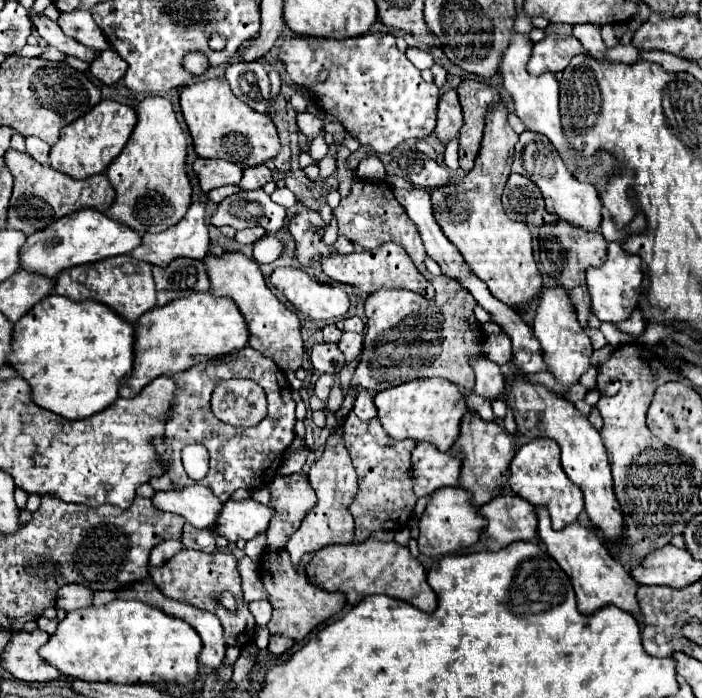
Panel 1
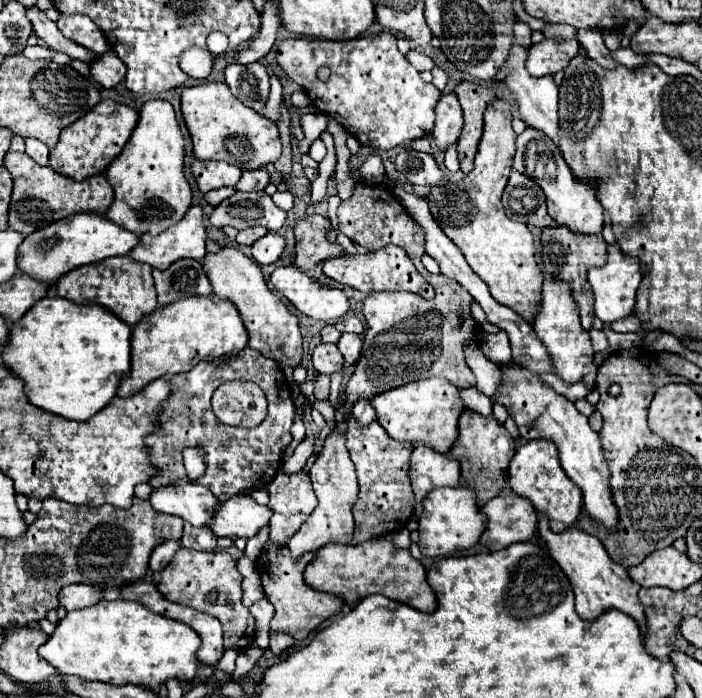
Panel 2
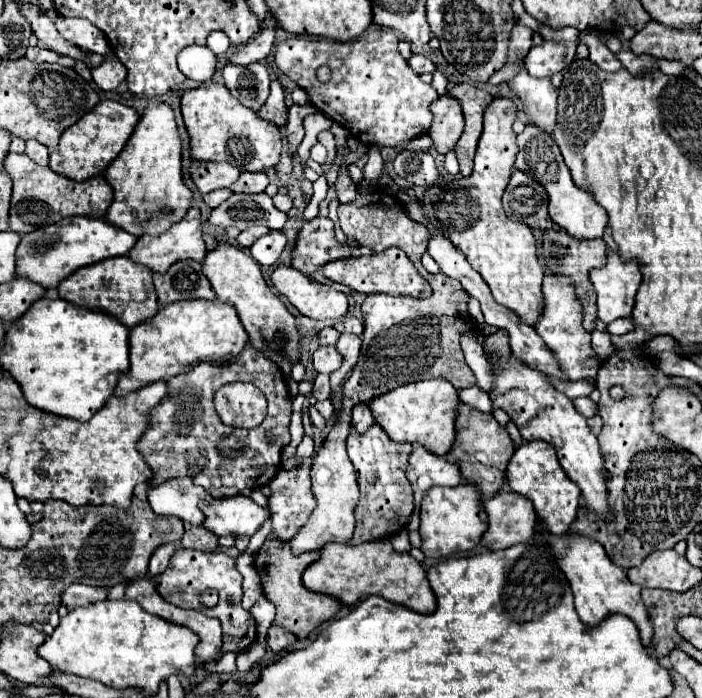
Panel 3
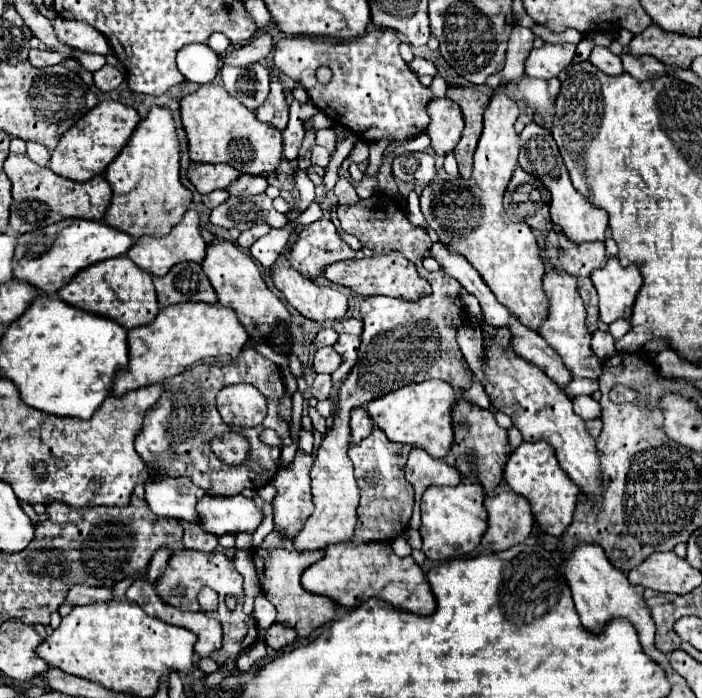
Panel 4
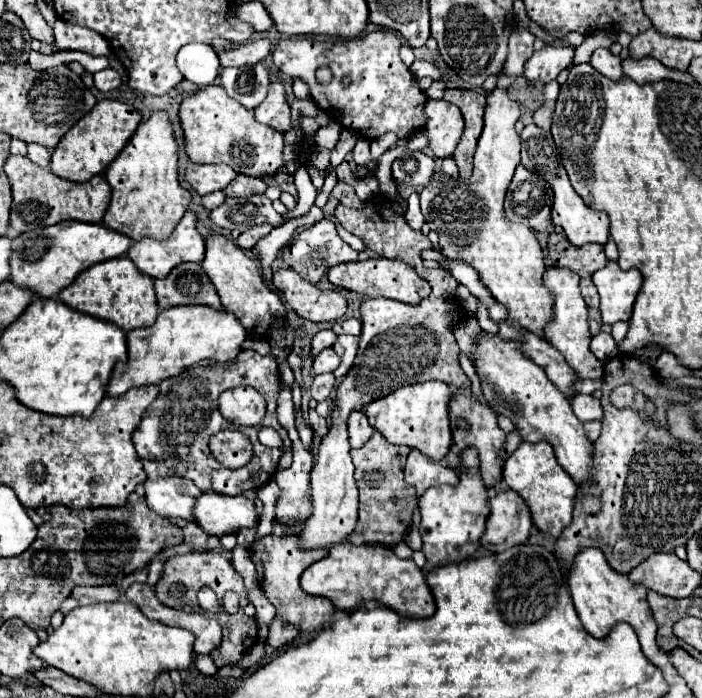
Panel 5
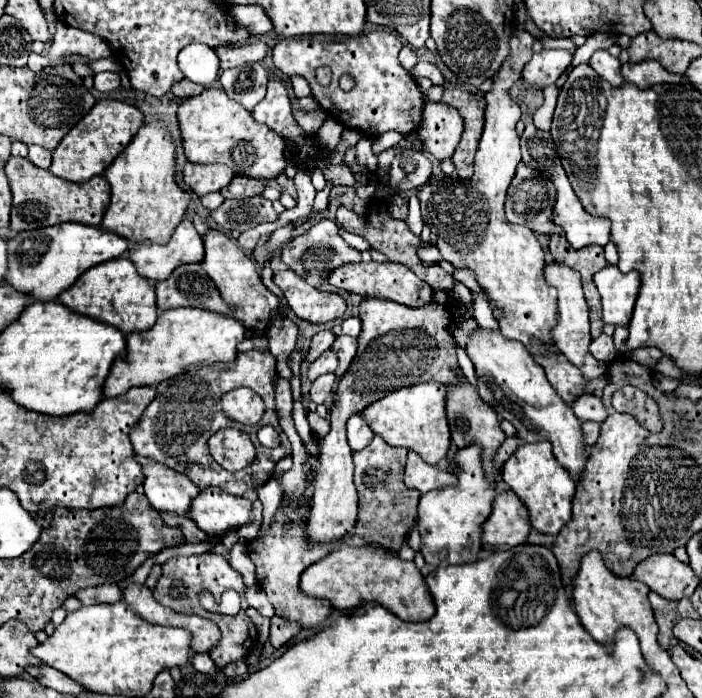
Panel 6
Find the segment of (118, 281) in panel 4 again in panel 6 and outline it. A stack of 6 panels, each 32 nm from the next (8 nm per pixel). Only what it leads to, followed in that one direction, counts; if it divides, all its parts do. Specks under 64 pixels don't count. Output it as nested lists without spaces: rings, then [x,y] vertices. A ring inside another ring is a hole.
[[[114,258],[98,266],[92,266],[74,282],[72,288],[58,296],[58,302],[72,312],[82,312],[88,318],[110,324],[118,328],[122,334],[148,330],[156,324],[158,316],[154,284],[142,278],[128,258]]]

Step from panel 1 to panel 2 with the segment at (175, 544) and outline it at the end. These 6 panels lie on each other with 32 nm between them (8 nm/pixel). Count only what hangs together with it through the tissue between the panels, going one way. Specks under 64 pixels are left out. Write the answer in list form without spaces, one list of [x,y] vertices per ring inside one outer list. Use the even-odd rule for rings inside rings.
[[[166,542],[166,544],[160,544],[152,556],[150,556],[150,570],[152,572],[158,572],[158,570],[164,570],[168,566],[168,562],[172,560],[172,556],[176,554],[176,550],[180,548],[178,542]]]

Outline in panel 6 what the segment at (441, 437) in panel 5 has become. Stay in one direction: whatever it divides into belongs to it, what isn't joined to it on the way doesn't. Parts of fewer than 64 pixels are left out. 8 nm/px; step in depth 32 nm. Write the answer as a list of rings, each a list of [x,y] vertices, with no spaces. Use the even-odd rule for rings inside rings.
[[[426,382],[396,390],[364,408],[362,414],[372,432],[384,438],[390,446],[412,450],[420,454],[428,464],[438,464],[440,460],[446,458],[450,446],[450,428],[446,420],[444,400],[446,400],[446,386],[438,382]]]

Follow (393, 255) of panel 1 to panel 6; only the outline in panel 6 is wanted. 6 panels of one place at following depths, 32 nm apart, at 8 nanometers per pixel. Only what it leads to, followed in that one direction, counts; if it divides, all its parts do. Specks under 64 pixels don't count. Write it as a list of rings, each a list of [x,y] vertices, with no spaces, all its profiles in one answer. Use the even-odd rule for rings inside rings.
[[[372,260],[372,262],[360,262],[360,264],[344,264],[330,274],[330,284],[336,286],[338,290],[346,290],[362,298],[392,300],[392,302],[412,306],[412,308],[432,302],[432,288],[426,282],[422,282],[410,268],[406,268],[404,264],[396,264],[396,262],[380,264]]]

